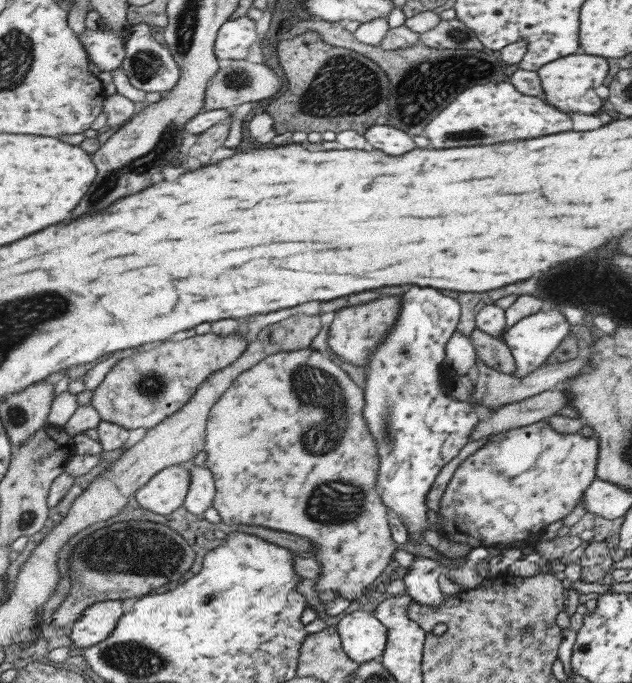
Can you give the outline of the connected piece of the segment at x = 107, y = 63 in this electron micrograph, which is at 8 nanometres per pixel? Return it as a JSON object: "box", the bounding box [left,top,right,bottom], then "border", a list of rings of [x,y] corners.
{"box":[78,26,125,71],"border":[[[100,26],[95,31],[86,28],[78,39],[88,60],[100,71],[110,71],[121,66],[125,54],[123,35],[118,36]]]}

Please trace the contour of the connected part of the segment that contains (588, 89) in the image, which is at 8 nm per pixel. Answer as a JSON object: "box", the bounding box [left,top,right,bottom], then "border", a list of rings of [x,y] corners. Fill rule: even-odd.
{"box":[536,52,607,115],"border":[[[581,52],[559,57],[536,70],[542,93],[546,96],[544,101],[547,104],[554,106],[561,112],[569,112],[569,114],[580,112],[590,115],[597,114],[597,110],[604,104],[605,100],[599,98],[595,93],[595,87],[602,84],[607,72],[607,62],[603,58],[585,53],[581,54]]]}

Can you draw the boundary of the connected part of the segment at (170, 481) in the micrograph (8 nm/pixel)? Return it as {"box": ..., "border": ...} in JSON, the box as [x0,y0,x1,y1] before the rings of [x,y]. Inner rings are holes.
{"box":[133,465,189,515],"border":[[[173,465],[153,474],[133,496],[137,504],[155,514],[168,515],[182,506],[187,494],[189,479],[188,465]]]}

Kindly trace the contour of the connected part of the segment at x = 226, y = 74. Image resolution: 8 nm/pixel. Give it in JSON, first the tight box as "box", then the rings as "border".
{"box":[203,59,281,110],"border":[[[216,59],[218,69],[204,88],[203,110],[232,109],[244,102],[256,102],[273,96],[281,82],[269,66],[263,63],[251,63],[246,59]]]}

